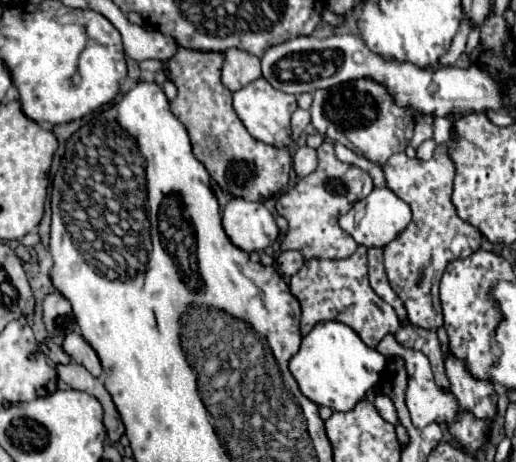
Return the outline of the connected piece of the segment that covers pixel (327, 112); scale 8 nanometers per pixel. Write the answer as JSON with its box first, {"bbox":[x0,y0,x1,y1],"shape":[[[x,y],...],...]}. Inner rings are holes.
{"bbox":[310,78,414,164],"shape":[[[368,78],[352,80],[328,90],[316,90],[310,114],[312,124],[320,134],[378,164],[386,164],[392,154],[404,152],[414,130],[414,116],[410,108],[396,106],[384,86]]]}

